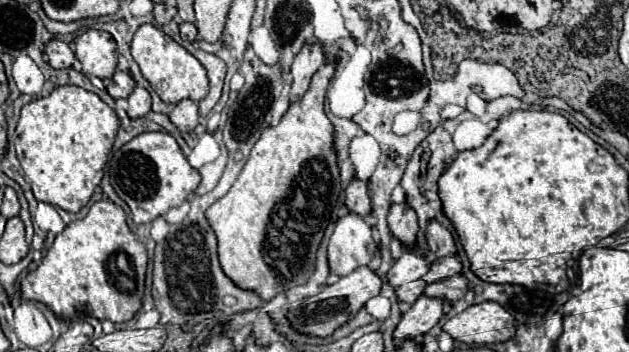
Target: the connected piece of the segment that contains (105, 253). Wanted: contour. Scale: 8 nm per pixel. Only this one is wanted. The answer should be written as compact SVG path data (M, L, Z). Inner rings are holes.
M99 200L89 214L71 222L53 242L43 262L21 282L21 296L45 304L59 320L92 316L115 324L131 320L143 302L147 250L125 222L125 212L111 200Z

